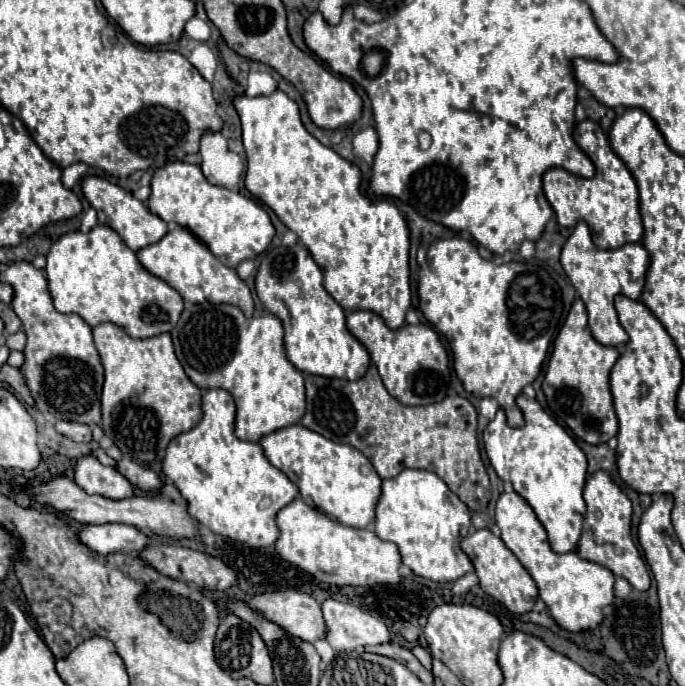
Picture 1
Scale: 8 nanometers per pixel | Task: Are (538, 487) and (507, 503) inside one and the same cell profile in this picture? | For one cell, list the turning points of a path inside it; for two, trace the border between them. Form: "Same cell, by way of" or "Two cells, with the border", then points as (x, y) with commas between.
Two cells, with the border (511, 489), (520, 494), (532, 506), (536, 516), (538, 516), (538, 520), (546, 529), (550, 546), (554, 552), (563, 554), (575, 551)

